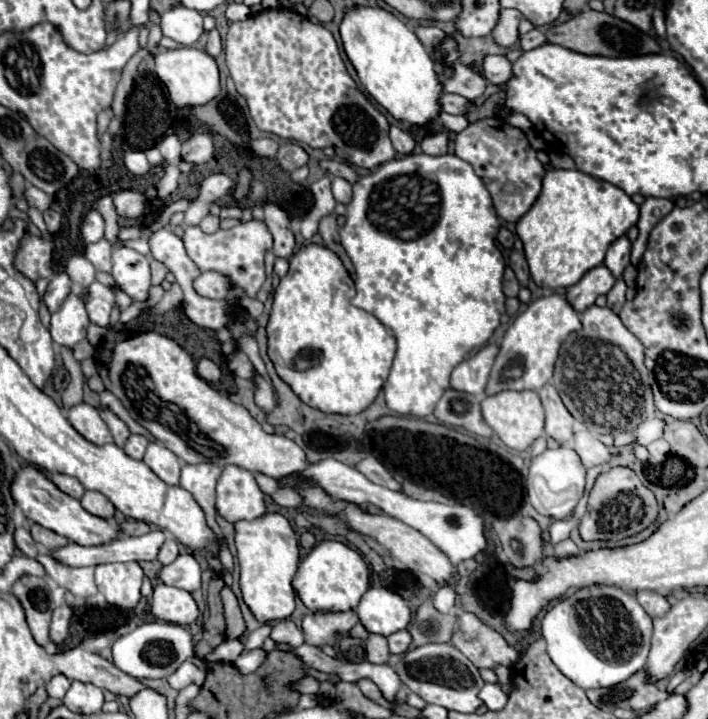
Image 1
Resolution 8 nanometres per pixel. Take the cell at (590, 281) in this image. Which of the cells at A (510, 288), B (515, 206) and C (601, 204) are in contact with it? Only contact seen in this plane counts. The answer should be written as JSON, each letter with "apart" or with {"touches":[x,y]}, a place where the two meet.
{"A":"apart","B":"apart","C":{"touches":[583,274]}}

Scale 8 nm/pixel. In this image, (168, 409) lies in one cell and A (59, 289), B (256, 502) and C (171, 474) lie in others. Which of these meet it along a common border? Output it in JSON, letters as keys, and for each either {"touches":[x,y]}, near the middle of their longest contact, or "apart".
{"A":"apart","B":{"touches":[240,467]},"C":{"touches":[171,451]}}

